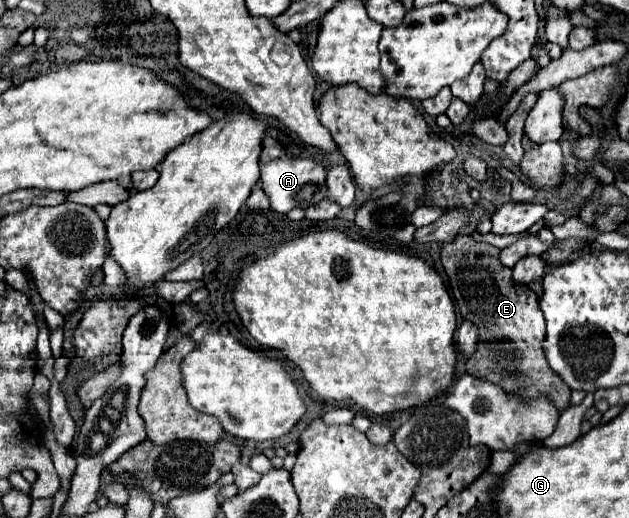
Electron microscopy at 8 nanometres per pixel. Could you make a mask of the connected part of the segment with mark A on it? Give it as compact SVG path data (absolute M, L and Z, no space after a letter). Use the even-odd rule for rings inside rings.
M281 157L281 159L261 165L263 191L269 195L271 209L275 209L277 213L283 213L283 215L287 215L287 211L291 211L293 207L309 207L309 205L315 205L321 199L325 199L325 191L327 191L325 175L327 175L327 169L313 159Z

